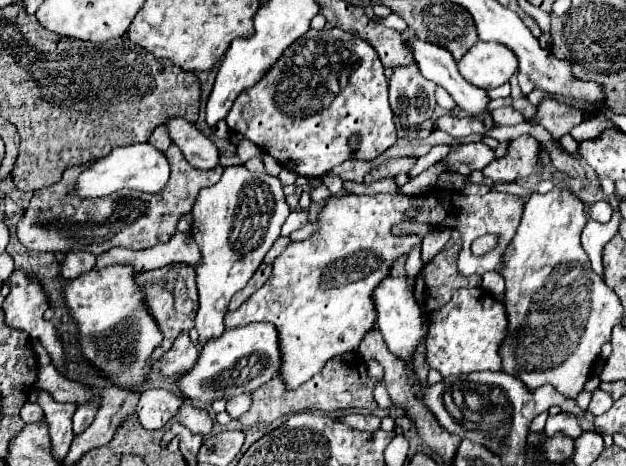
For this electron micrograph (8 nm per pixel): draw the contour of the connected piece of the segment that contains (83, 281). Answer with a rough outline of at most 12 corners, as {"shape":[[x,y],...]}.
{"shape":[[132,268],[74,278],[84,358],[140,390],[162,342]]}

